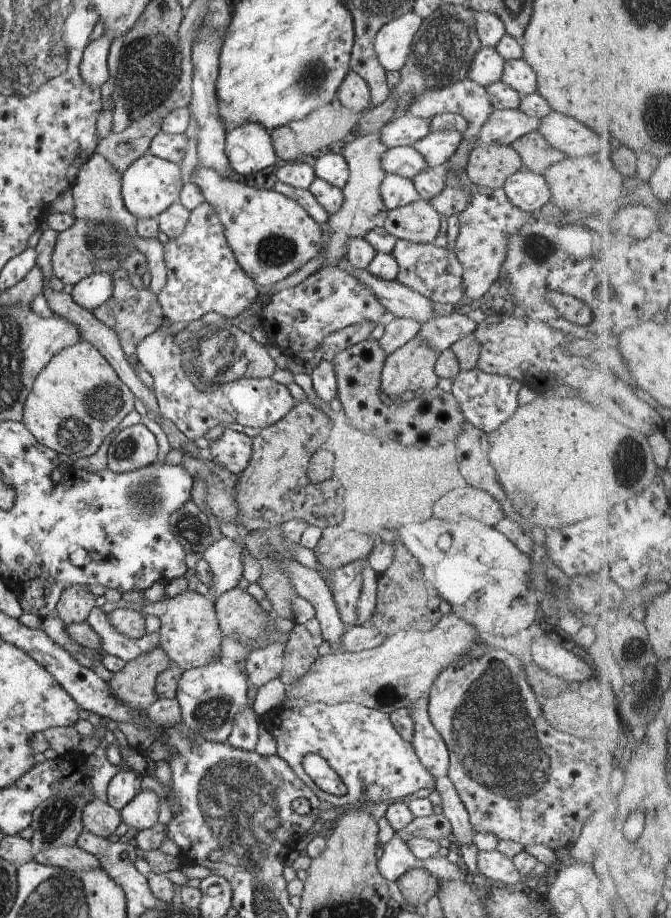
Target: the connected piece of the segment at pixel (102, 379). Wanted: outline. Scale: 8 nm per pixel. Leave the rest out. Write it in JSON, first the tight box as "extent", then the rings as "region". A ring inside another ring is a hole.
{"extent":[22,340,134,456],"region":[[[80,340],[55,354],[34,379],[22,421],[40,444],[55,453],[90,456],[134,409],[134,400],[106,357],[93,344]]]}

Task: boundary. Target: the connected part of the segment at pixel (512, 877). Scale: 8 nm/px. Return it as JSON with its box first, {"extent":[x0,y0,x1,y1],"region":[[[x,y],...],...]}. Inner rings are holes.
{"extent":[477,849,524,886],"region":[[[497,849],[493,851],[478,851],[477,866],[489,882],[502,886],[523,886],[524,879],[516,870],[513,859],[508,858]]]}

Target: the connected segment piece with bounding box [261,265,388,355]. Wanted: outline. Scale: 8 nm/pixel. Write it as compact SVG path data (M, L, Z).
M334 265L318 268L295 287L276 291L262 310L262 320L266 320L266 324L273 324L261 326L269 343L280 346L286 355L316 350L328 335L362 321L380 324L381 317L388 313L366 285Z

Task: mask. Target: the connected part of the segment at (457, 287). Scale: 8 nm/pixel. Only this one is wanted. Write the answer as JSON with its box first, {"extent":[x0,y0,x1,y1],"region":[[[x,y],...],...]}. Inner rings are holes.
{"extent":[391,239,463,304],"region":[[[397,239],[391,255],[398,263],[396,280],[404,286],[420,293],[434,303],[462,304],[463,268],[454,252],[441,248],[432,243],[413,243],[404,239]]]}

